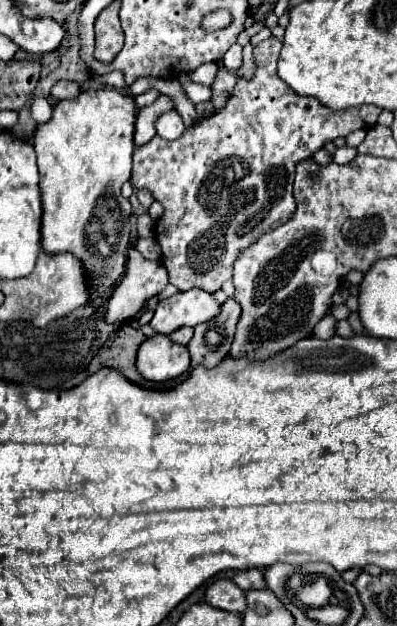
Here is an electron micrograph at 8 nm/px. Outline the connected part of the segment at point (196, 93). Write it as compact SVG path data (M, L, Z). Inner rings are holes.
M186 73L178 75L178 79L180 79L180 83L182 83L182 87L184 87L186 95L188 95L188 99L190 99L194 105L196 105L196 103L202 103L202 101L210 101L212 91L210 91L208 87L192 83L192 81L190 81L190 75L186 75Z

